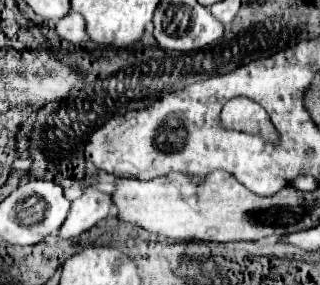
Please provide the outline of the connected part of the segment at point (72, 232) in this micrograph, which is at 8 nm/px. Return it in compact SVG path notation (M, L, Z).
M88 185L84 189L84 195L80 199L72 201L72 209L60 229L60 237L76 239L80 233L92 229L100 219L104 219L108 215L110 203L112 203L112 199L108 193L102 193L96 187Z

